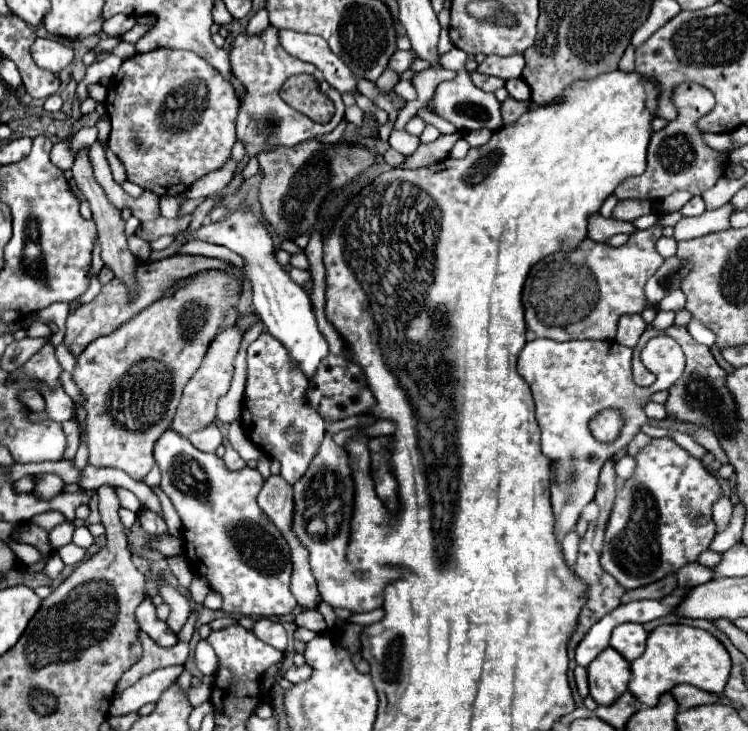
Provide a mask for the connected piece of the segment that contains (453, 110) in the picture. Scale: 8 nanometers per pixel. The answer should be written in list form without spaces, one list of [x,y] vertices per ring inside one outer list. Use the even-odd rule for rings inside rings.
[[[453,48],[453,50],[447,52],[445,56],[441,56],[441,66],[443,66],[443,68],[453,68],[453,70],[457,70],[457,78],[451,80],[451,82],[441,82],[441,84],[435,88],[435,94],[433,94],[433,98],[431,98],[431,112],[437,114],[437,116],[443,118],[443,120],[455,124],[455,126],[457,126],[459,130],[463,130],[463,132],[465,132],[465,130],[479,130],[479,128],[489,128],[489,130],[493,132],[493,130],[497,130],[497,128],[503,126],[503,122],[501,122],[501,110],[499,110],[501,104],[499,104],[499,100],[495,98],[495,94],[487,94],[487,92],[479,90],[479,88],[471,82],[467,70],[463,68],[465,60],[467,60],[467,54],[463,54],[463,52],[457,50],[457,48]]]

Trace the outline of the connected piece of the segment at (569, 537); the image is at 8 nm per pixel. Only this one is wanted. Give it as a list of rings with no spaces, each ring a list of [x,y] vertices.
[[[567,532],[561,540],[561,546],[563,546],[563,554],[565,554],[565,560],[569,566],[575,564],[575,558],[577,558],[577,544],[579,544],[579,536],[577,532]]]

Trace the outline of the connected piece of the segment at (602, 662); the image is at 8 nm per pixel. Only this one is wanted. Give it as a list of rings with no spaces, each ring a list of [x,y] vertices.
[[[607,648],[587,668],[589,694],[597,704],[613,704],[625,690],[631,676],[631,666],[613,648]]]

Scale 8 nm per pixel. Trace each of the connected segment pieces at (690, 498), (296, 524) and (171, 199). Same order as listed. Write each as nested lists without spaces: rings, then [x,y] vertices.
[[[655,438],[637,454],[635,476],[625,480],[623,488],[617,492],[615,508],[611,512],[605,544],[601,552],[601,566],[611,574],[625,590],[641,588],[645,584],[657,582],[669,574],[675,574],[681,566],[697,560],[705,552],[715,536],[715,522],[711,518],[713,502],[723,494],[719,480],[709,474],[701,460],[693,458],[687,450],[677,446],[671,438]]]
[[[325,434],[325,440],[319,448],[319,454],[313,458],[309,472],[303,476],[301,482],[293,486],[295,490],[295,518],[293,518],[293,532],[297,538],[309,548],[309,560],[313,576],[319,584],[321,598],[331,604],[333,608],[345,608],[353,612],[369,612],[381,608],[383,604],[383,588],[385,584],[401,578],[407,570],[373,570],[365,574],[351,572],[345,564],[345,548],[349,542],[349,524],[351,524],[351,510],[353,510],[353,480],[349,458],[343,446],[337,446],[331,440],[331,434]]]
[[[165,196],[159,200],[161,206],[161,216],[165,218],[179,218],[179,208],[183,204],[183,196]]]

